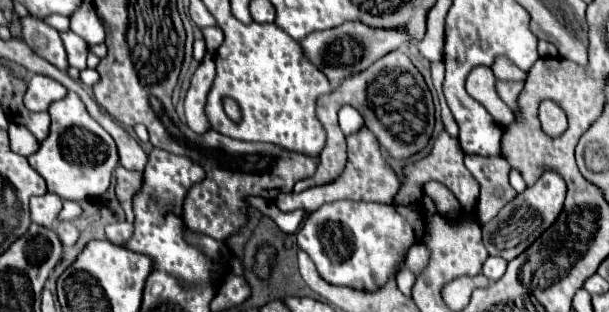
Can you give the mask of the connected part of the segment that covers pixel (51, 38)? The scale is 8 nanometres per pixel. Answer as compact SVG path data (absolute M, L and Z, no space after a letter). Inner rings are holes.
M26 17L22 19L22 37L36 51L36 55L44 57L46 61L50 61L62 71L68 69L66 51L64 51L60 33L56 29L48 27L44 21L36 17Z

